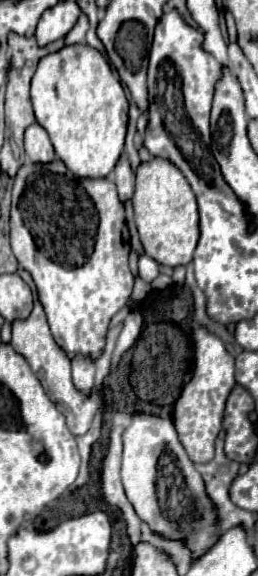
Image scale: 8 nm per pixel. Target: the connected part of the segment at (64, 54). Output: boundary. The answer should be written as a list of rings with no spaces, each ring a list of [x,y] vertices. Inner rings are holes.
[[[75,44],[75,46],[65,46],[59,52],[45,56],[39,62],[37,72],[31,80],[31,100],[33,100],[37,124],[47,130],[57,158],[73,174],[79,174],[79,178],[95,180],[95,178],[107,178],[113,172],[115,164],[119,162],[125,150],[129,102],[127,102],[127,96],[119,78],[115,78],[109,62],[99,50],[87,44]]]

